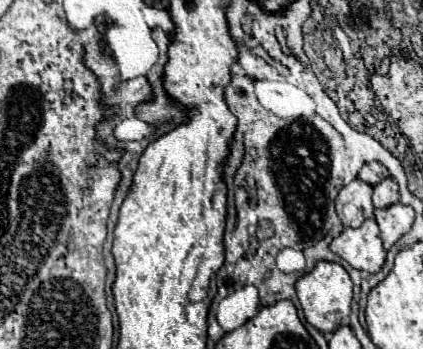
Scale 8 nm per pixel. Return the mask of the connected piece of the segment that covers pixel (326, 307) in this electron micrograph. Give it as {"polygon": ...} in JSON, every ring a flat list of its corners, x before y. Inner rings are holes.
{"polygon":[[319,261,315,269,303,275,297,281,297,297,301,301,305,319,321,333,333,333,341,327,341,323,351,315,351,299,353,299,353,283,347,271,339,263]]}

